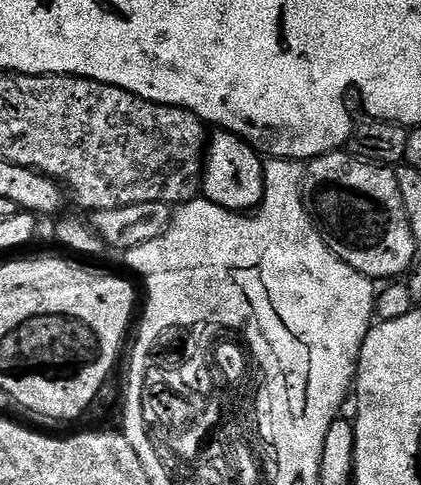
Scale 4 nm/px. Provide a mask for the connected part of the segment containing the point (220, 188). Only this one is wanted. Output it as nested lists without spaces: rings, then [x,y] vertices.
[[[218,131],[209,138],[202,166],[201,196],[234,213],[248,213],[258,208],[268,191],[268,173],[258,150],[243,137]]]

